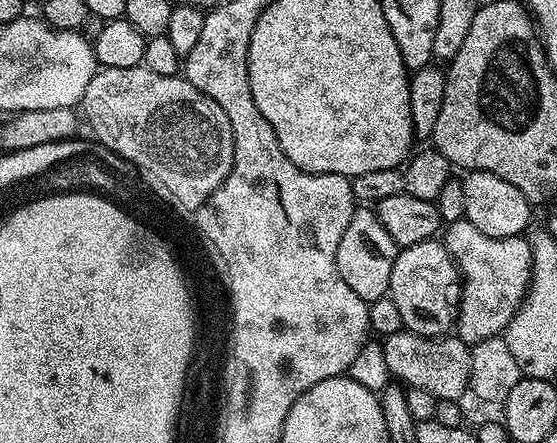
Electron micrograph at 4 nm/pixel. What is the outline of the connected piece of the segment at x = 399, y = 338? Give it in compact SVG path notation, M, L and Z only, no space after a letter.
M401 329L384 337L382 345L387 368L394 381L409 388L425 390L437 401L458 401L460 396L469 390L471 351L470 347L456 336L451 334L444 337L421 336Z

